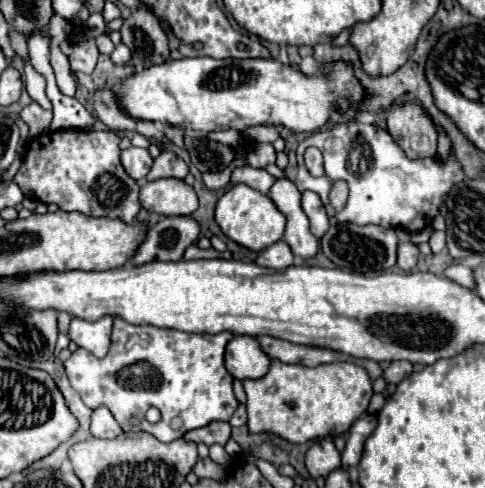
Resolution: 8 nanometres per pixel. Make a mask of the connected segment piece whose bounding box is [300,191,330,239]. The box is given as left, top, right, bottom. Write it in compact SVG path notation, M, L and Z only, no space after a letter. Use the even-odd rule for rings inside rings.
M304 191L302 193L302 201L300 201L308 221L310 221L310 231L314 233L316 239L320 239L328 227L330 227L330 221L328 221L328 215L326 215L326 209L324 205L320 203L320 197L312 191Z

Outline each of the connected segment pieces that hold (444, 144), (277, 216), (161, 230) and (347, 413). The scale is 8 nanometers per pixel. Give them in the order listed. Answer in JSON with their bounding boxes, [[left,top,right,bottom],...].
[[437,130,451,163],[216,183,286,251],[132,215,200,263],[244,359,372,443]]

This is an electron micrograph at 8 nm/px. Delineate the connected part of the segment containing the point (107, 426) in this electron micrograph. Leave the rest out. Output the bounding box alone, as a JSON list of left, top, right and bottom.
[90,407,122,439]

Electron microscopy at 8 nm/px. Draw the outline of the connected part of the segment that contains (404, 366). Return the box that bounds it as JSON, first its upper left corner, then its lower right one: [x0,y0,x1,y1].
[384,361,412,385]

